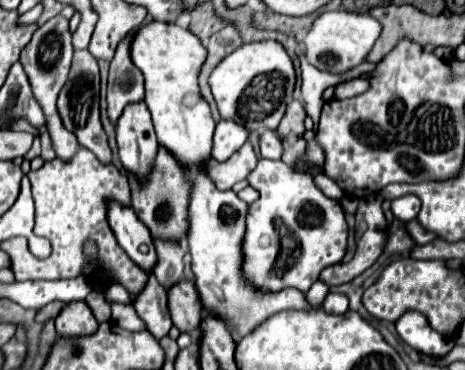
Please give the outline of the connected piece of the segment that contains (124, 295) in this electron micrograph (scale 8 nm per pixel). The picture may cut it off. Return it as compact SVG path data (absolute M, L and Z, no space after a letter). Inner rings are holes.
M112 282L110 286L104 292L105 300L107 303L121 303L121 304L132 304L128 291L118 282Z

